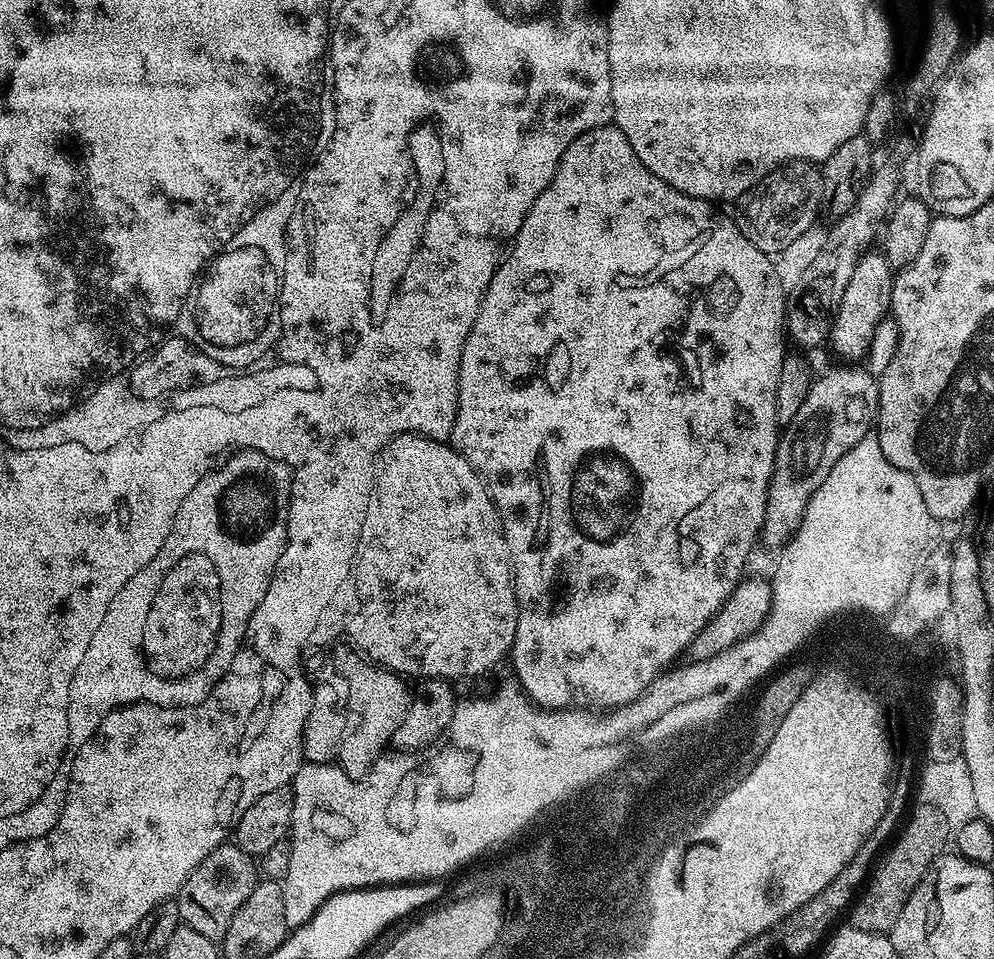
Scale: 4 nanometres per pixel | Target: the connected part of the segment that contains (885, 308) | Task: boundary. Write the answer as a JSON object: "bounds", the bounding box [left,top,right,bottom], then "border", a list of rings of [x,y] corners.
{"bounds":[830,250,894,356],"border":[[[869,250],[860,257],[858,266],[854,266],[854,274],[846,286],[846,294],[842,294],[842,302],[838,306],[836,315],[832,318],[832,334],[830,345],[840,356],[864,356],[868,352],[868,347],[872,344],[872,339],[876,336],[876,327],[883,322],[884,316],[889,315],[892,306],[892,281],[894,279],[893,265],[889,264],[883,251]]]}

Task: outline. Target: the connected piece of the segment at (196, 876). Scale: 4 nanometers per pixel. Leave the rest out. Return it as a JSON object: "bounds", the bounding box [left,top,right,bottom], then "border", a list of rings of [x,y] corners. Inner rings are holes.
{"bounds":[178,842,258,941],"border":[[[225,842],[206,854],[197,868],[184,877],[178,888],[180,919],[187,927],[198,930],[205,938],[223,941],[230,926],[230,918],[250,898],[258,879],[258,864],[253,857],[247,856],[234,842]],[[257,872],[257,873],[256,873]]]}

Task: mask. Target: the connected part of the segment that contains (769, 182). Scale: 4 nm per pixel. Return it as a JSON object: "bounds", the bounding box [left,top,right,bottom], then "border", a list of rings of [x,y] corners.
{"bounds":[734,160,826,254],"border":[[[793,160],[763,176],[749,192],[739,197],[734,219],[738,230],[758,246],[758,250],[777,254],[788,248],[812,223],[826,200],[824,173],[813,161]]]}

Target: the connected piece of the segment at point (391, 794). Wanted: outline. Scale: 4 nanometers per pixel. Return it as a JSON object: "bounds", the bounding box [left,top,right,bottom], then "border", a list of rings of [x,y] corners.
{"bounds":[282,434,938,930],"border":[[[869,434],[862,438],[862,442],[858,442],[858,446],[846,450],[846,454],[842,454],[842,458],[838,458],[838,462],[834,462],[834,470],[830,470],[830,474],[826,474],[826,482],[822,482],[822,486],[818,486],[818,490],[814,490],[814,494],[808,500],[804,517],[794,530],[793,536],[796,537],[785,546],[784,553],[781,554],[780,561],[776,564],[776,573],[770,576],[773,600],[768,617],[761,628],[747,639],[737,642],[729,649],[722,650],[720,654],[716,654],[706,661],[691,661],[686,663],[685,668],[673,667],[671,670],[661,672],[656,677],[656,681],[637,700],[623,704],[621,708],[605,711],[603,714],[597,715],[600,716],[597,720],[592,717],[595,715],[591,711],[581,710],[576,706],[569,707],[567,710],[537,710],[537,707],[530,703],[519,683],[511,682],[512,684],[502,685],[493,696],[484,696],[481,700],[461,699],[453,711],[450,724],[437,737],[435,743],[420,751],[393,751],[391,754],[382,754],[372,763],[372,768],[366,776],[359,778],[347,776],[340,768],[331,764],[301,763],[300,769],[296,771],[296,776],[290,785],[294,798],[294,814],[290,829],[292,849],[290,850],[290,870],[286,870],[286,878],[282,881],[284,885],[282,906],[286,906],[286,922],[289,929],[293,930],[300,924],[306,923],[319,910],[320,905],[337,892],[381,885],[398,885],[401,882],[431,881],[444,872],[444,869],[466,862],[466,857],[480,851],[483,845],[492,844],[492,841],[500,840],[501,837],[515,832],[516,828],[520,828],[520,825],[524,824],[528,817],[532,817],[533,813],[547,813],[547,808],[552,808],[555,804],[570,799],[575,792],[576,795],[583,793],[588,781],[592,781],[599,773],[607,772],[612,765],[616,765],[618,758],[621,757],[621,752],[625,751],[627,747],[631,747],[632,743],[656,740],[656,737],[674,732],[683,725],[695,724],[696,721],[716,716],[729,700],[733,700],[741,689],[747,688],[748,684],[756,680],[756,677],[760,676],[765,668],[769,668],[773,661],[779,660],[785,652],[795,648],[796,644],[808,635],[808,632],[812,632],[812,629],[820,624],[820,621],[827,616],[832,616],[832,613],[836,613],[839,609],[862,608],[872,618],[882,615],[883,612],[884,615],[891,613],[894,605],[902,598],[902,594],[906,594],[906,586],[910,586],[910,574],[914,574],[914,562],[918,562],[918,554],[922,554],[922,550],[937,543],[936,528],[938,528],[938,522],[930,514],[930,510],[926,510],[926,502],[922,502],[922,490],[918,490],[916,479],[910,474],[906,474],[906,470],[898,470],[898,466],[889,462],[886,454],[882,454],[882,446],[876,435]]]}

